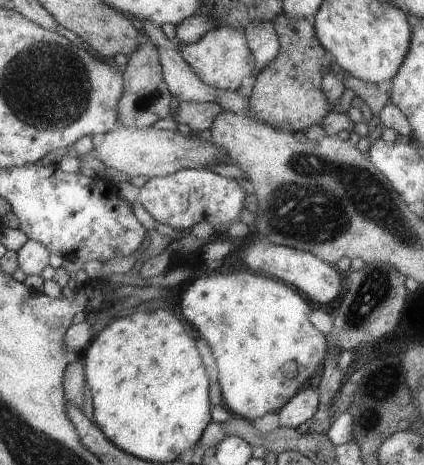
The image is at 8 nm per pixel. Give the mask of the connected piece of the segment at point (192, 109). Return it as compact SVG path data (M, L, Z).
M175 102L173 118L179 123L186 123L189 129L196 133L210 127L215 116L222 112L223 108L216 103L205 102Z

